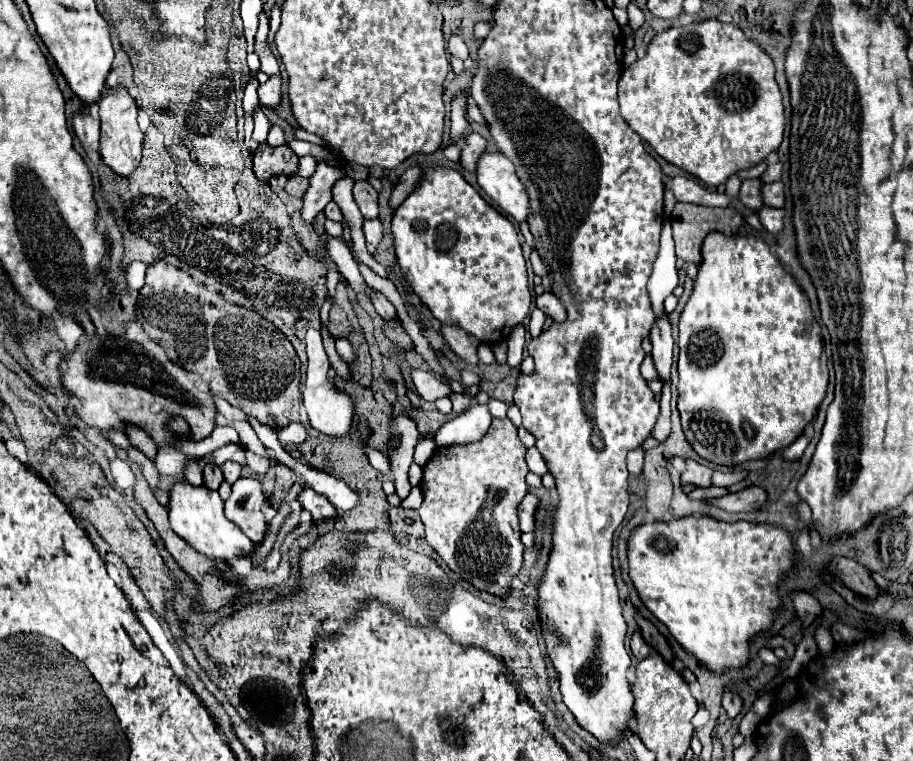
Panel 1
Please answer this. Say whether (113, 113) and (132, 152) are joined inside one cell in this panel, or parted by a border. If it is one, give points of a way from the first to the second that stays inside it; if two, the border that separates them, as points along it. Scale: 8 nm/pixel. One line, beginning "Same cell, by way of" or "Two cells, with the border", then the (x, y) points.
Same cell, by way of (132, 137)

